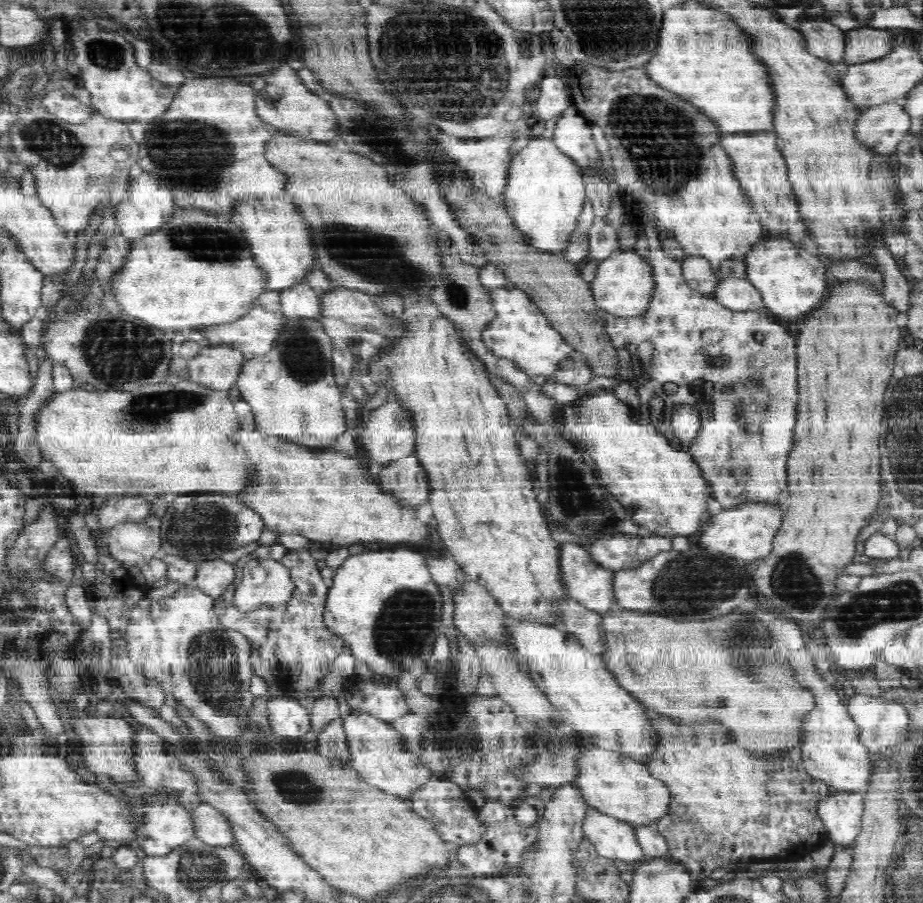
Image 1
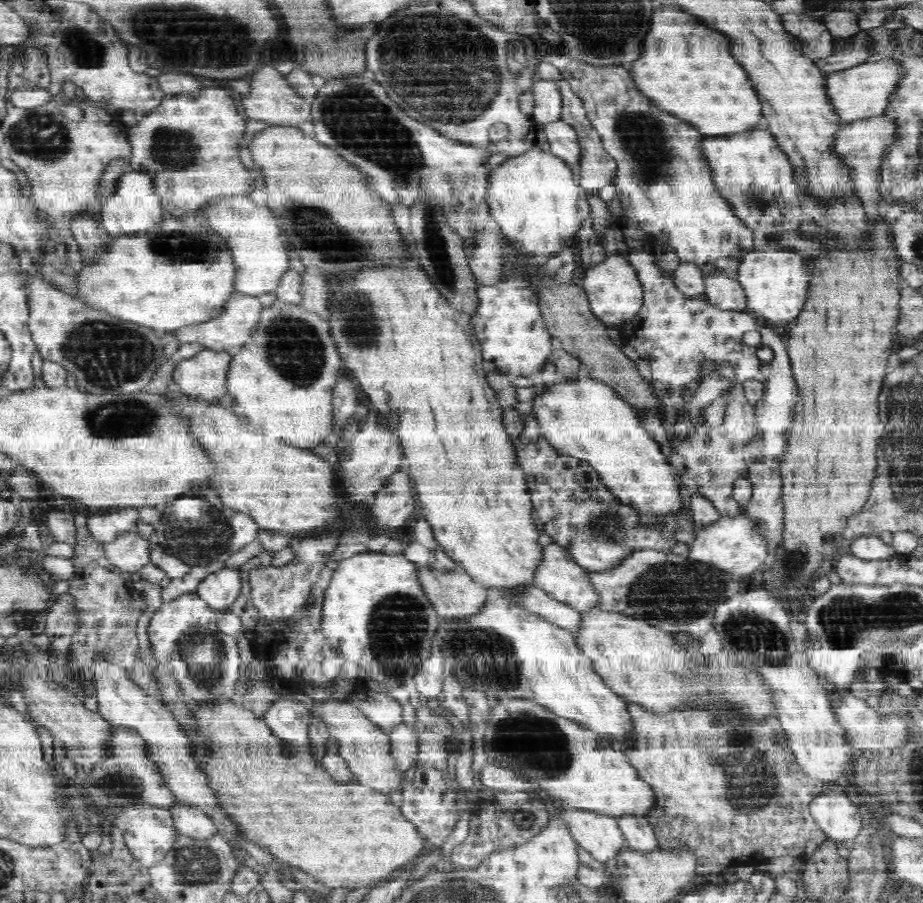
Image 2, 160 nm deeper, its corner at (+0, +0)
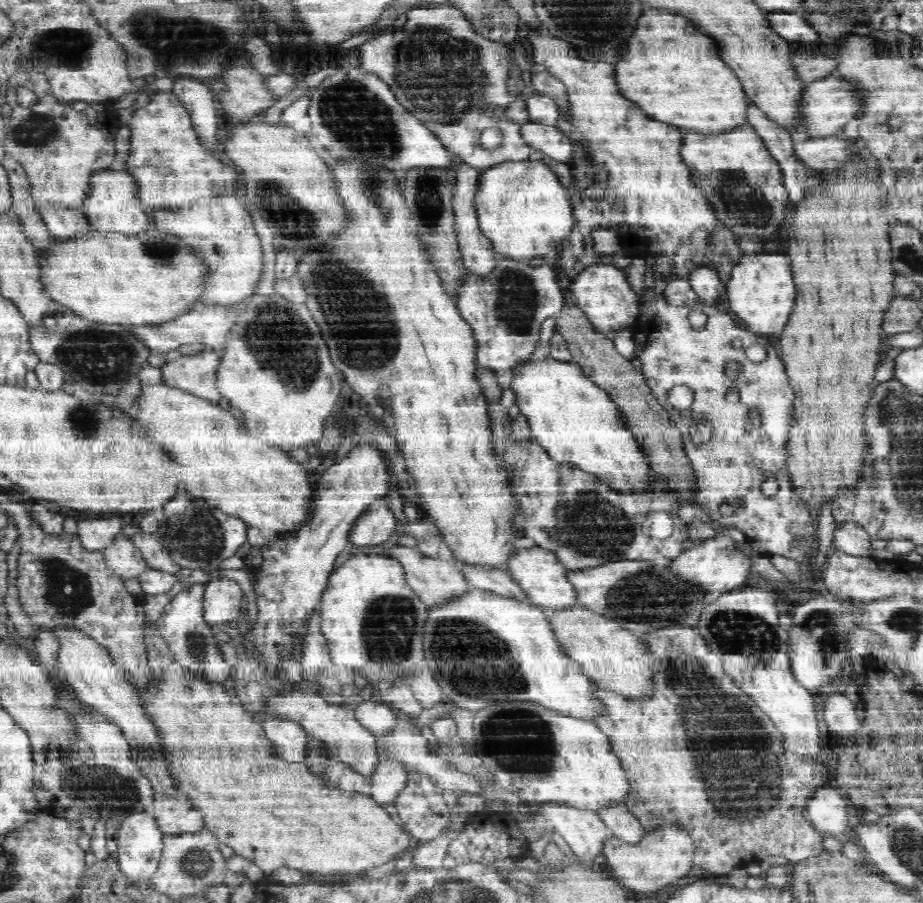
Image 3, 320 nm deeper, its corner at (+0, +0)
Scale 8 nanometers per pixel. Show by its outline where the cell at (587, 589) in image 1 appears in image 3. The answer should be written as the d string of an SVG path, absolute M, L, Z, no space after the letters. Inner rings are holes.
M538 546L522 549L506 570L517 579L518 584L529 594L529 598L533 600L533 605L552 608L556 612L580 606L580 594L569 579L569 572L572 570L569 570L569 567L552 550Z

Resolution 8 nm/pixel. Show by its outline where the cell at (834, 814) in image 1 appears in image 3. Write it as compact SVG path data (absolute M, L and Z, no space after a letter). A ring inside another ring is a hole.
M820 788L806 807L807 818L827 836L846 840L851 837L854 822L848 816L850 800L834 788Z

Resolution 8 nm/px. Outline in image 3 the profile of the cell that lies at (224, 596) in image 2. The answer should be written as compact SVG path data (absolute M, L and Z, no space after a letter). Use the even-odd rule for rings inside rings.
M216 578L203 586L205 618L212 625L221 625L239 616L243 595L240 584L232 578Z

